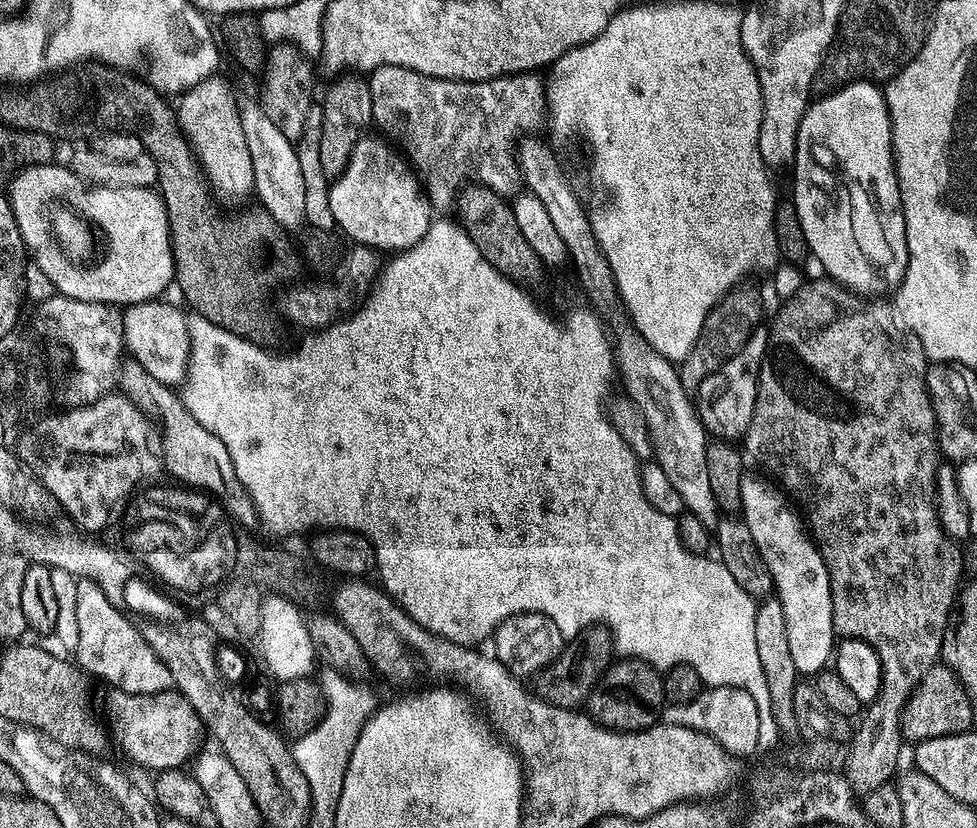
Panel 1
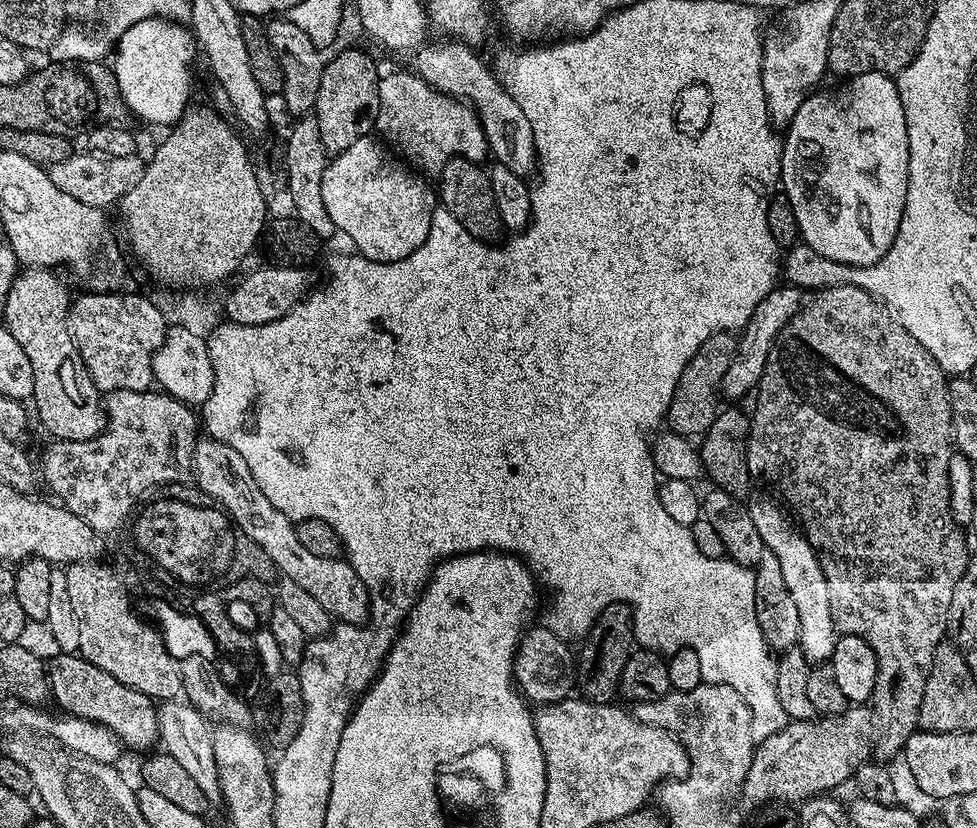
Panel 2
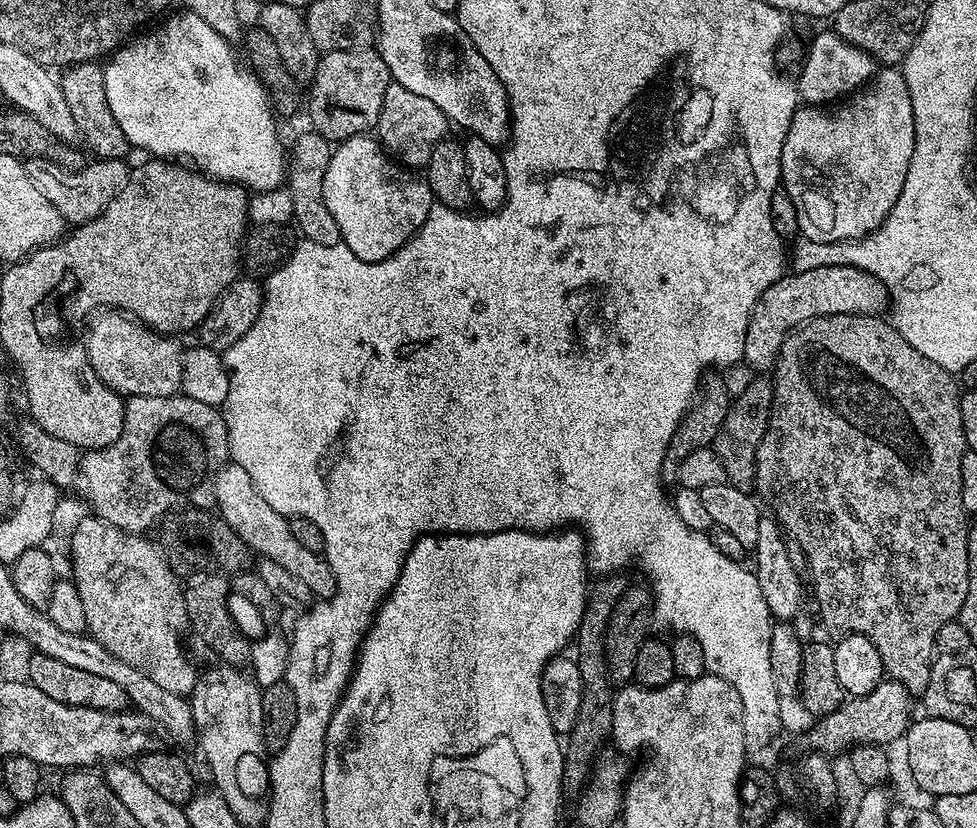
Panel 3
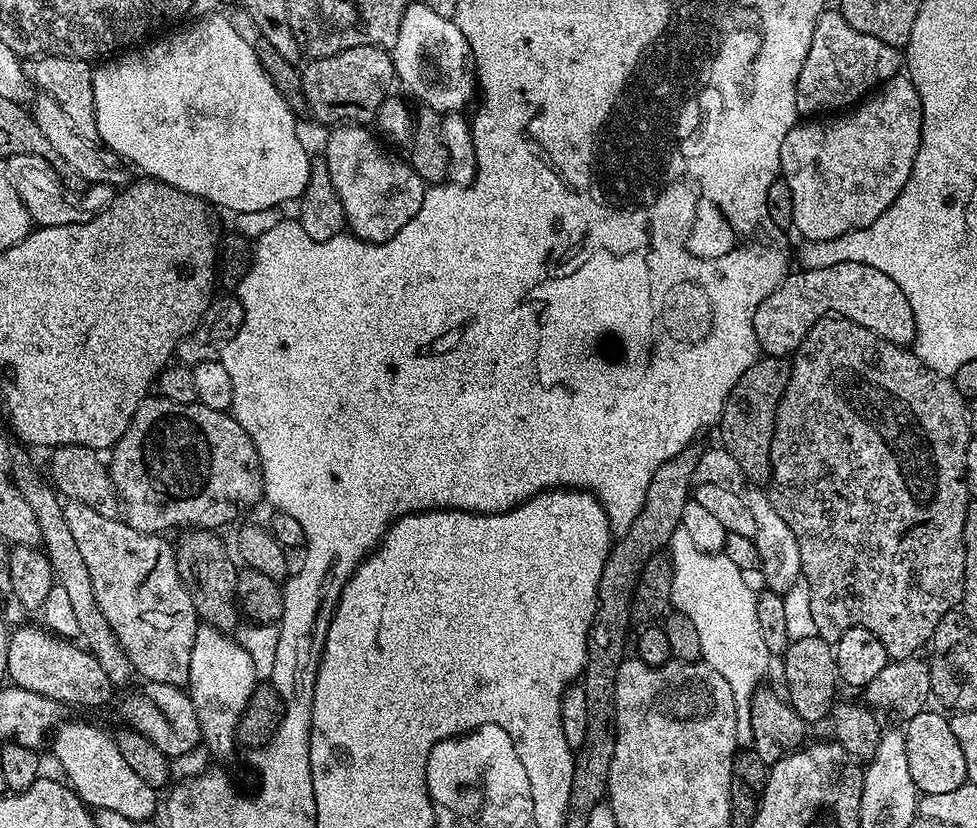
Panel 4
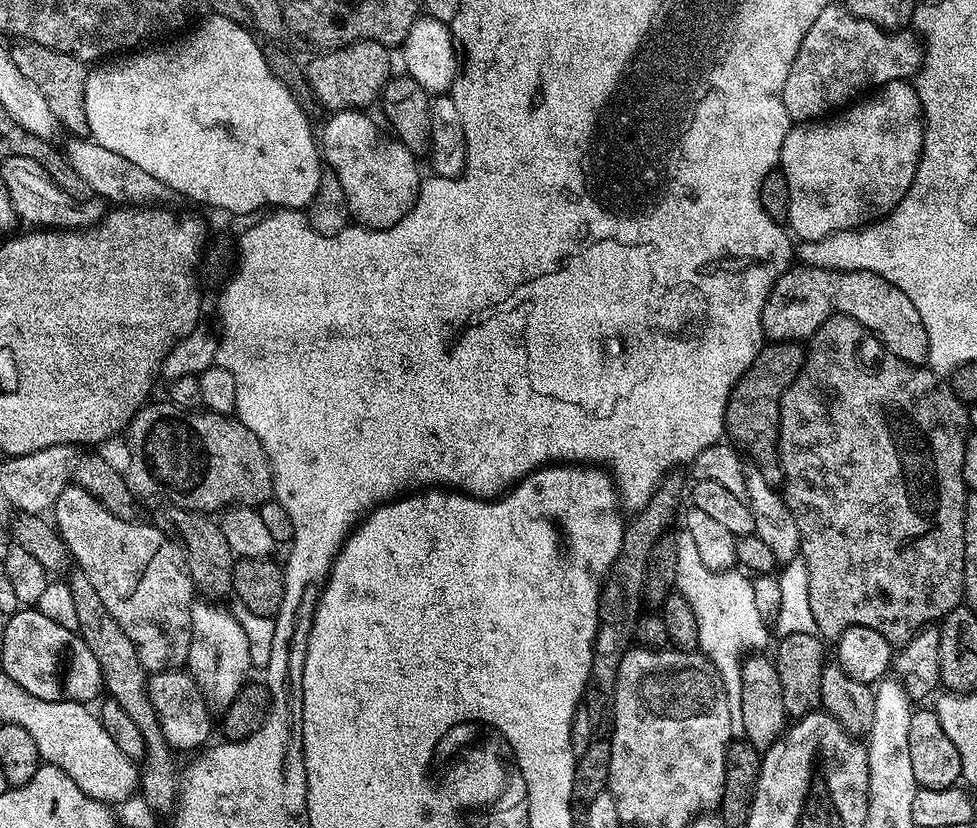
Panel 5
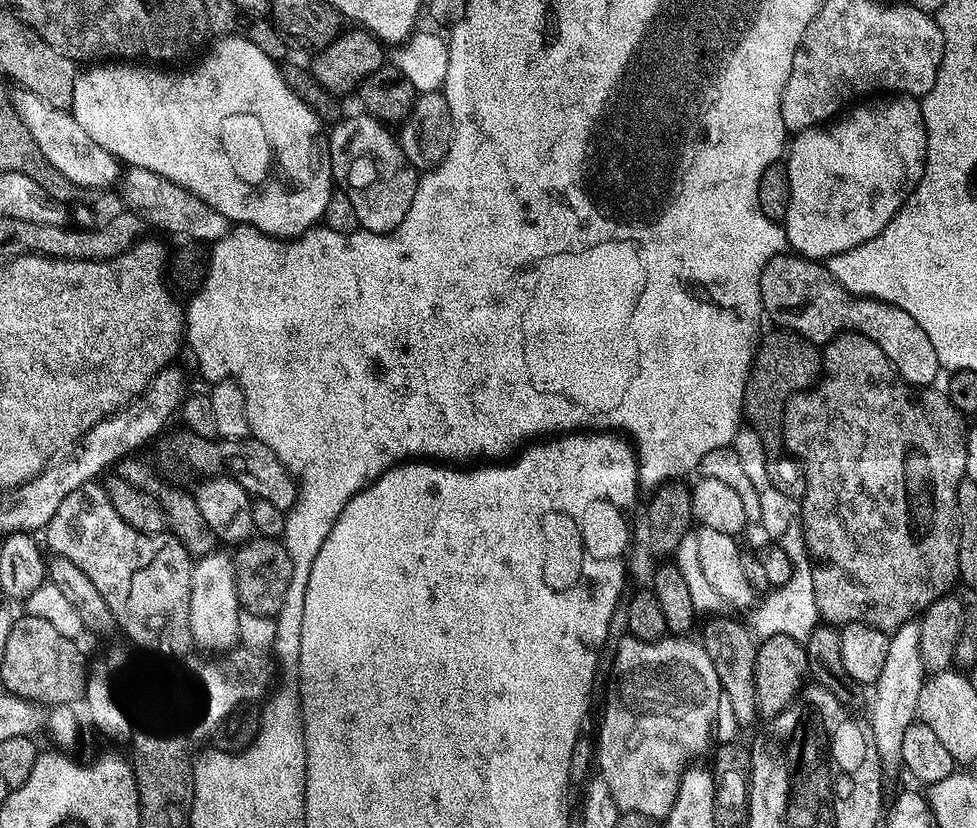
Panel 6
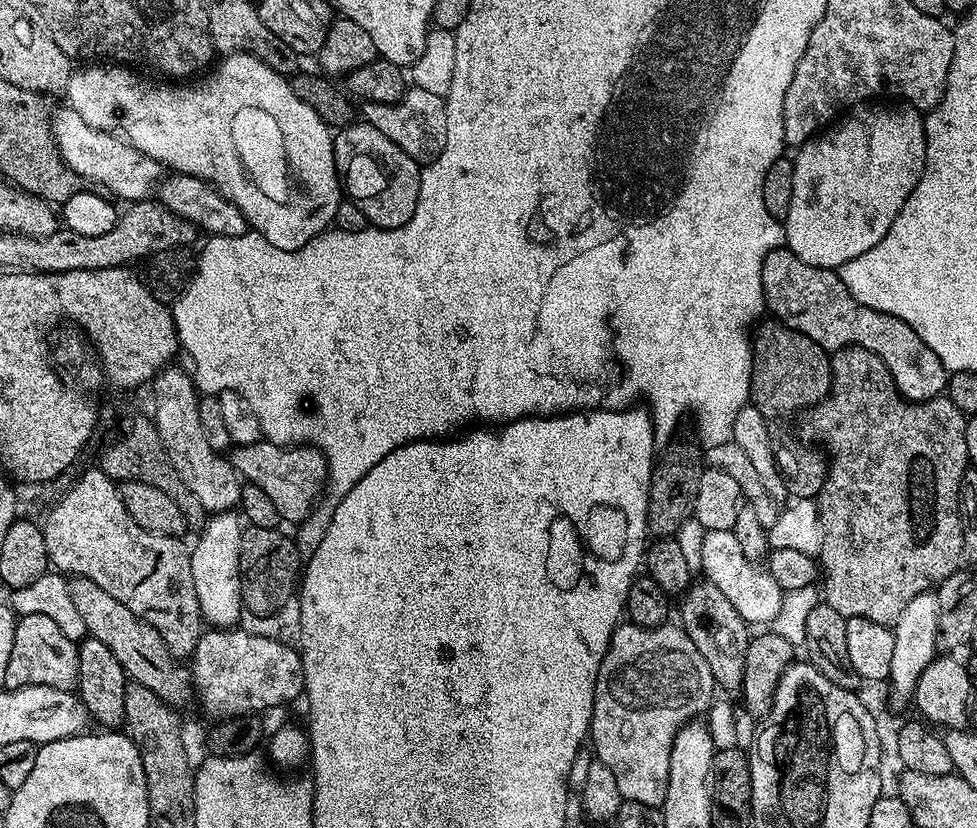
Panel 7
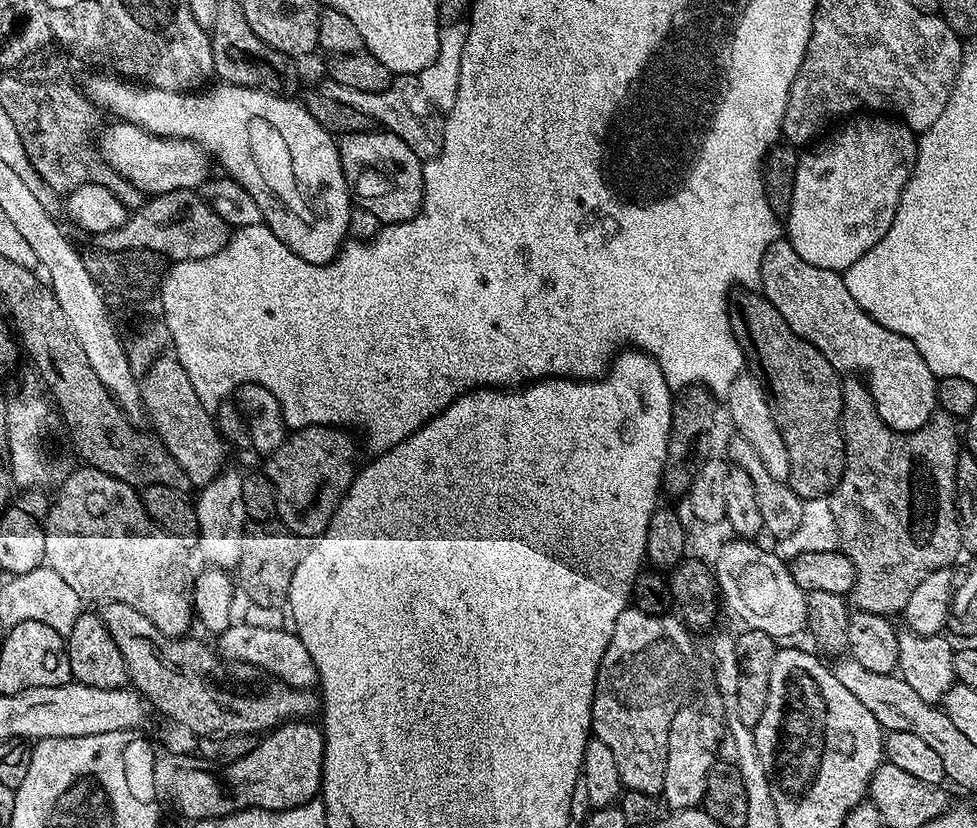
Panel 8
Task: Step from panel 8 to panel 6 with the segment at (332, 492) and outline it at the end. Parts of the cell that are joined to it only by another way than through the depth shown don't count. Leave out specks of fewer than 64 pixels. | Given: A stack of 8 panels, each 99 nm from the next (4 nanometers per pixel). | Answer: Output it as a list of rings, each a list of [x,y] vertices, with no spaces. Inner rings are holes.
[[[189,430],[172,431],[165,431],[154,444],[154,449],[156,448],[154,464],[165,477],[176,478],[172,476],[188,475],[204,476],[200,478],[215,478],[225,475],[237,480],[239,484],[243,484],[248,489],[248,495],[257,500],[269,500],[274,502],[274,506],[285,510],[294,506],[297,490],[295,479],[292,473],[285,468],[284,463],[276,457],[274,450],[270,450],[270,446],[266,446],[261,440],[255,438],[245,438],[243,440],[208,439]]]

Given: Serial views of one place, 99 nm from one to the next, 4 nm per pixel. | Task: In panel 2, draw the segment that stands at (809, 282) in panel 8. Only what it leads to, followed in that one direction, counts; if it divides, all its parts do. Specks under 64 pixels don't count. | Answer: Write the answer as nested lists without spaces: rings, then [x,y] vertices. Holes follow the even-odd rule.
[[[777,286],[772,289],[762,302],[754,310],[754,314],[748,320],[743,330],[739,333],[738,343],[736,345],[736,357],[734,362],[730,362],[730,370],[726,370],[722,392],[725,397],[729,396],[729,401],[740,402],[744,395],[751,393],[757,387],[764,373],[766,358],[772,349],[772,343],[776,341],[776,336],[786,327],[788,320],[794,318],[802,307],[801,289],[791,286]]]

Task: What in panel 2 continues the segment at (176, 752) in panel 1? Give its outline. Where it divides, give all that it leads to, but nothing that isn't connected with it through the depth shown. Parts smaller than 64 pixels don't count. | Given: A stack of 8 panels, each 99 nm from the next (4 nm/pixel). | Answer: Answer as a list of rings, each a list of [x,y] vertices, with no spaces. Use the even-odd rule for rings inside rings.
[[[56,654],[52,661],[47,661],[46,671],[51,697],[56,698],[61,713],[106,726],[125,749],[148,748],[157,743],[160,735],[157,705],[146,694],[128,688],[118,678],[110,678],[106,670],[98,670],[98,666],[79,654]]]

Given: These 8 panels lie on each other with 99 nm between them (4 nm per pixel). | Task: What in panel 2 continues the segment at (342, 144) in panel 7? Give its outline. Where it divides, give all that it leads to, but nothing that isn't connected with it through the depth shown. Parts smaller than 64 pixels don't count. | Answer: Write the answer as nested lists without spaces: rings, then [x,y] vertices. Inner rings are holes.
[[[365,138],[354,142],[350,150],[335,153],[329,159],[322,174],[322,203],[326,205],[337,233],[345,232],[352,239],[356,247],[353,249],[359,255],[365,256],[367,260],[376,260],[379,264],[398,262],[414,254],[414,250],[426,242],[426,234],[430,234],[430,222],[438,207],[437,193],[433,189],[431,192],[419,179],[423,180],[411,167],[401,163],[379,139]]]

